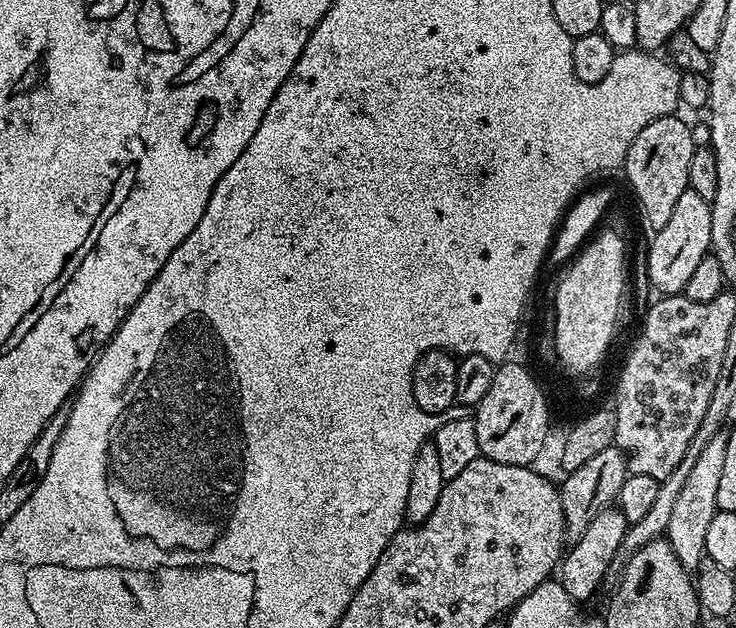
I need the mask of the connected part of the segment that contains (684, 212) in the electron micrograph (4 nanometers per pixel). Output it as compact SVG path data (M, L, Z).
M689 187L678 197L678 203L670 213L670 222L666 222L666 226L662 226L662 230L658 230L649 239L652 241L648 244L648 280L657 288L657 293L683 293L686 282L690 282L698 262L702 262L702 258L709 255L712 246L711 217L711 203L702 198L702 194L694 194L694 190Z

